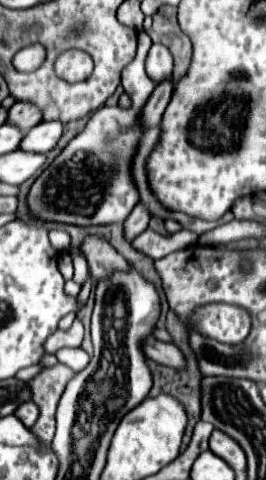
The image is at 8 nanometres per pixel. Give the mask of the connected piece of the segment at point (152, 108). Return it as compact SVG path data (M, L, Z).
M165 79L155 87L155 93L151 93L151 97L147 101L147 109L143 109L143 121L147 121L147 127L161 123L161 117L171 101L171 93L173 93L171 79Z

